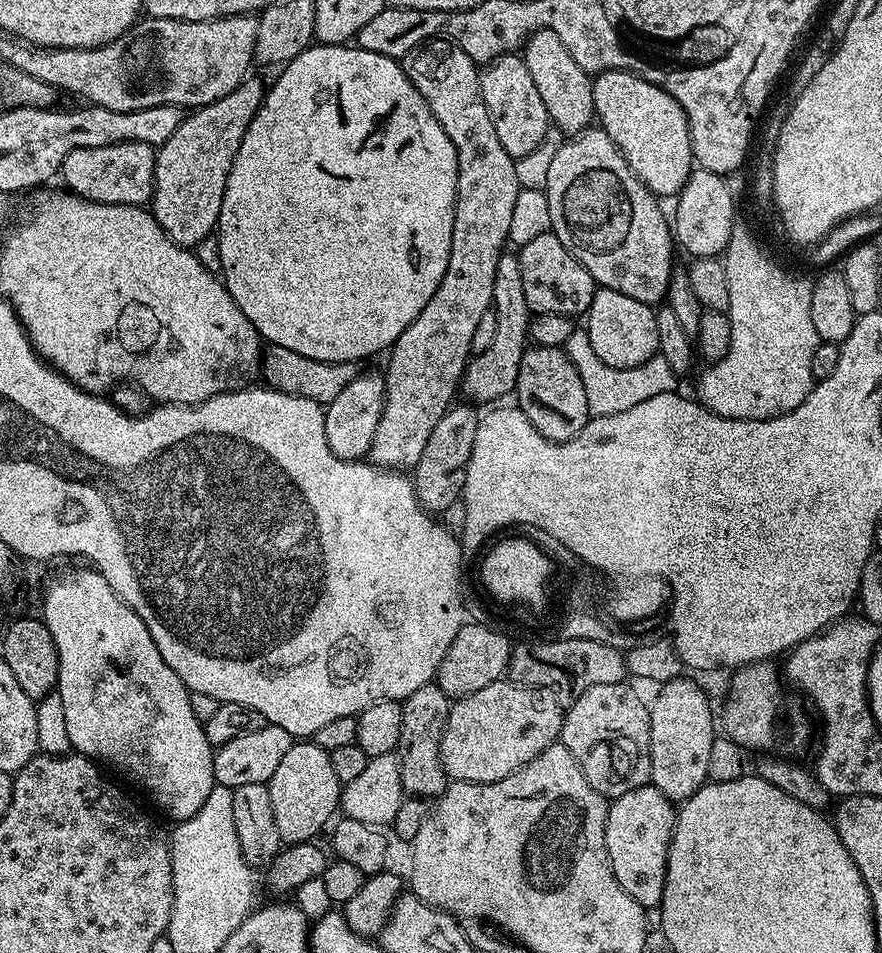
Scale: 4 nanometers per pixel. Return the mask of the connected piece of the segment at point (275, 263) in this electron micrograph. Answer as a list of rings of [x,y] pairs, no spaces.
[[[316,42],[289,60],[279,72],[280,77],[265,91],[264,101],[242,138],[242,146],[238,146],[230,178],[226,182],[220,220],[214,233],[222,258],[219,275],[224,281],[224,289],[238,310],[242,310],[242,314],[250,320],[261,341],[286,346],[286,350],[294,350],[294,354],[302,354],[318,362],[361,362],[375,352],[391,349],[406,326],[410,326],[414,318],[426,310],[426,302],[434,298],[434,290],[438,290],[446,274],[456,213],[458,154],[454,142],[450,142],[446,130],[442,130],[438,118],[434,118],[422,94],[418,94],[404,73],[403,63],[395,56],[374,54],[348,44]]]

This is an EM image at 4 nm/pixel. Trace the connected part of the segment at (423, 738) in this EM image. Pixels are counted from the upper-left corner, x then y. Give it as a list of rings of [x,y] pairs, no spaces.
[[[435,682],[418,686],[418,690],[414,690],[414,694],[403,701],[402,734],[394,754],[400,760],[405,797],[431,801],[442,795],[450,783],[440,757],[440,743],[448,721],[449,707],[450,697]]]

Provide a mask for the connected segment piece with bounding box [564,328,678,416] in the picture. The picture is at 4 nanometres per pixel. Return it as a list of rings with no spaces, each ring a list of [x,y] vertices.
[[[576,328],[565,344],[565,352],[574,362],[582,378],[586,391],[588,409],[593,415],[605,416],[606,414],[622,413],[624,410],[644,402],[657,394],[664,394],[677,389],[678,377],[673,368],[659,354],[652,356],[642,366],[632,368],[618,368],[606,365],[602,358],[594,351],[590,343],[587,329]]]

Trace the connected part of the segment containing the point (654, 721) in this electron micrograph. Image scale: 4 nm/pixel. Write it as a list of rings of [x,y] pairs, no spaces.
[[[677,678],[659,685],[657,694],[650,700],[650,762],[652,763],[651,787],[657,788],[665,798],[683,802],[692,797],[708,780],[710,770],[710,746],[714,746],[718,728],[712,725],[712,708],[708,696],[692,680]]]

